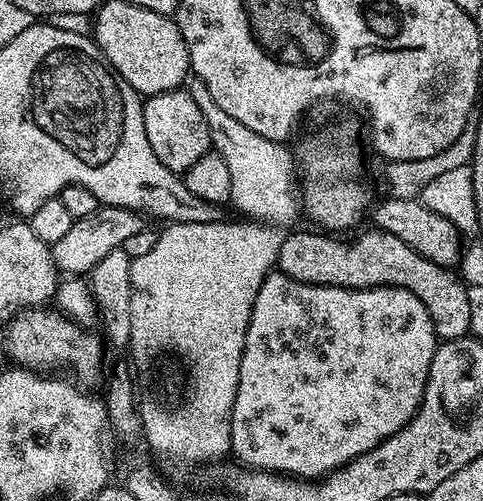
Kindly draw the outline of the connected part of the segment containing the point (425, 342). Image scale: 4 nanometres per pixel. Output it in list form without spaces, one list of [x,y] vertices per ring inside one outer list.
[[[274,269],[267,275],[255,304],[252,305],[251,319],[244,337],[243,357],[240,359],[239,384],[236,385],[235,404],[232,405],[232,441],[230,450],[241,466],[252,471],[276,471],[284,475],[295,475],[298,479],[320,479],[324,475],[352,462],[356,457],[368,453],[380,441],[392,437],[411,417],[417,413],[424,397],[428,381],[428,369],[440,340],[434,331],[432,317],[424,309],[424,301],[416,293],[399,287],[373,287],[367,291],[353,291],[343,287],[308,285],[288,277],[283,271]]]

